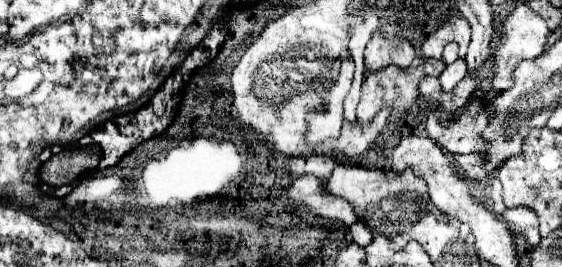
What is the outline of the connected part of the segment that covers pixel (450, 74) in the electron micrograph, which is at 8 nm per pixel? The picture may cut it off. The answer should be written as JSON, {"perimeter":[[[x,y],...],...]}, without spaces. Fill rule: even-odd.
{"perimeter":[[[459,58],[453,64],[447,64],[447,68],[443,70],[443,74],[439,76],[443,90],[447,92],[447,90],[455,88],[457,82],[461,82],[467,72],[469,72],[469,68],[467,68],[467,60],[465,58]]]}

